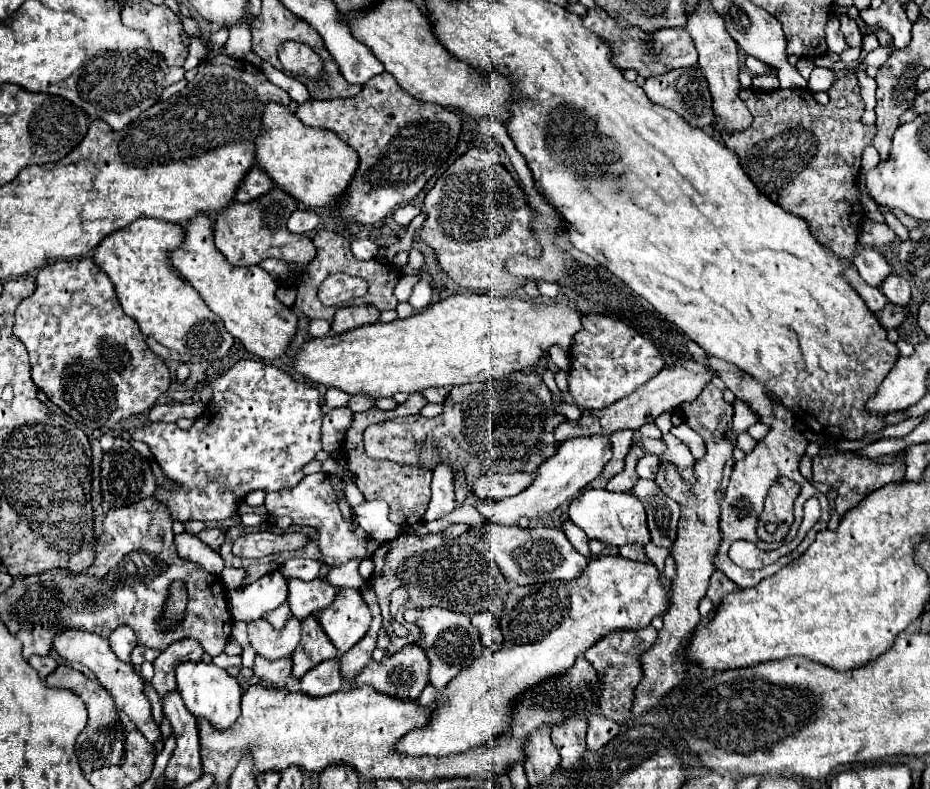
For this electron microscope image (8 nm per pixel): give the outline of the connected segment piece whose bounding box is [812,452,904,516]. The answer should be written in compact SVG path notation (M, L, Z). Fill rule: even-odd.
M850 452L834 454L834 456L818 454L812 460L812 474L814 474L814 482L824 482L824 484L828 484L830 488L834 488L838 492L834 510L838 512L838 516L844 516L848 510L858 506L870 492L874 492L874 490L878 490L886 484L902 482L904 480L904 464L902 464L902 460L898 460L892 466L880 466L874 460L856 458Z

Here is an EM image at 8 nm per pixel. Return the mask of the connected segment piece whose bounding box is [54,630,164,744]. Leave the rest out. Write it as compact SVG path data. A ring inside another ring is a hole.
M62 630L54 636L54 650L60 654L60 658L64 658L68 662L80 662L86 668L90 668L96 674L98 682L112 694L118 710L124 712L136 724L136 728L146 736L146 740L150 744L156 744L156 742L164 740L162 732L160 732L160 726L156 724L156 720L152 716L150 698L144 692L144 678L138 676L128 662L118 660L118 656L112 652L106 638L102 638L98 634L82 632L82 630Z

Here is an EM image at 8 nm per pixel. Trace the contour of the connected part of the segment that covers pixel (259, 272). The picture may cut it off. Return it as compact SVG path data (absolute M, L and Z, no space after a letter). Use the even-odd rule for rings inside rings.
M200 214L190 222L184 244L172 254L172 266L196 288L206 306L222 318L226 330L240 340L250 354L264 360L278 360L286 354L298 330L296 314L274 296L278 284L266 270L260 266L234 268L226 262L226 258L214 246L208 216Z

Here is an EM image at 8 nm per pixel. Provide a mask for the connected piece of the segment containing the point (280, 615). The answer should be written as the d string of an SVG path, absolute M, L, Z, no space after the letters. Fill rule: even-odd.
M284 602L282 606L278 606L276 610L272 610L272 612L266 612L262 618L264 620L268 620L272 626L276 626L276 628L282 628L284 626L284 620L290 616L290 606Z

